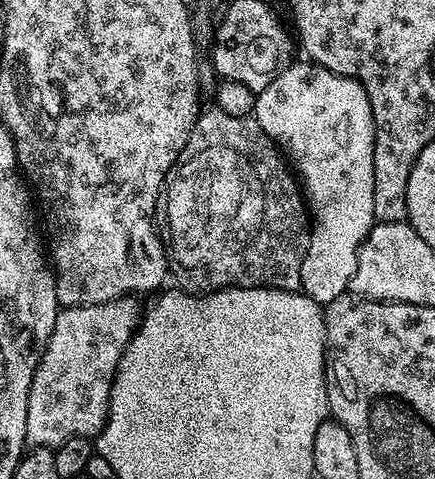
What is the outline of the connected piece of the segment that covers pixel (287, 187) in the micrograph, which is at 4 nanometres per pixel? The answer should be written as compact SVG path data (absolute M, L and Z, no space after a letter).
M216 108L203 109L194 122L194 130L190 139L174 161L174 169L170 171L164 183L164 206L166 202L166 226L170 229L168 238L168 270L175 278L177 285L187 294L215 294L217 290L228 290L236 286L268 286L271 290L301 291L300 268L304 264L304 256L310 243L310 223L312 221L303 191L288 165L287 159L280 153L274 139L267 136L264 128L260 128L253 116L228 116L228 112L220 112Z

